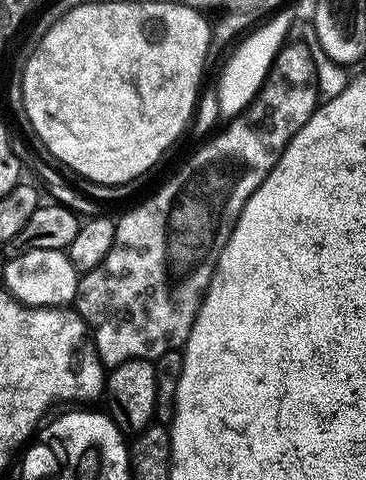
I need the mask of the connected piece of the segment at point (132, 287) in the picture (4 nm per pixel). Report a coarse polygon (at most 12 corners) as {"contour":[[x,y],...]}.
{"contour":[[288,40],[115,221],[73,302],[104,366],[182,350],[253,191],[320,104]]}

